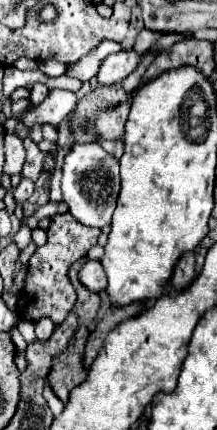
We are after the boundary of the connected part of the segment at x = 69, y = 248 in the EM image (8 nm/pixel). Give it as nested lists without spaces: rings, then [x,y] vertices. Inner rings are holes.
[[[69,212],[53,216],[53,222],[47,230],[47,244],[37,248],[35,254],[29,258],[31,272],[27,276],[25,290],[21,292],[19,304],[17,304],[21,318],[37,320],[41,316],[49,316],[55,324],[61,324],[69,316],[71,308],[77,302],[77,292],[75,292],[73,284],[69,282],[69,268],[73,262],[77,262],[81,256],[85,256],[91,246],[97,244],[99,234],[101,234],[101,230],[83,226]]]

